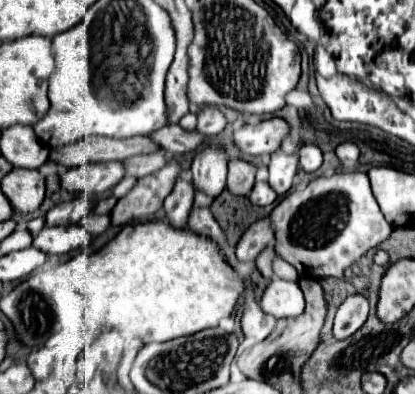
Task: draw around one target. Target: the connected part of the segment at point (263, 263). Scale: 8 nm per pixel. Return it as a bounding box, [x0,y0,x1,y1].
[256,249,272,279]

